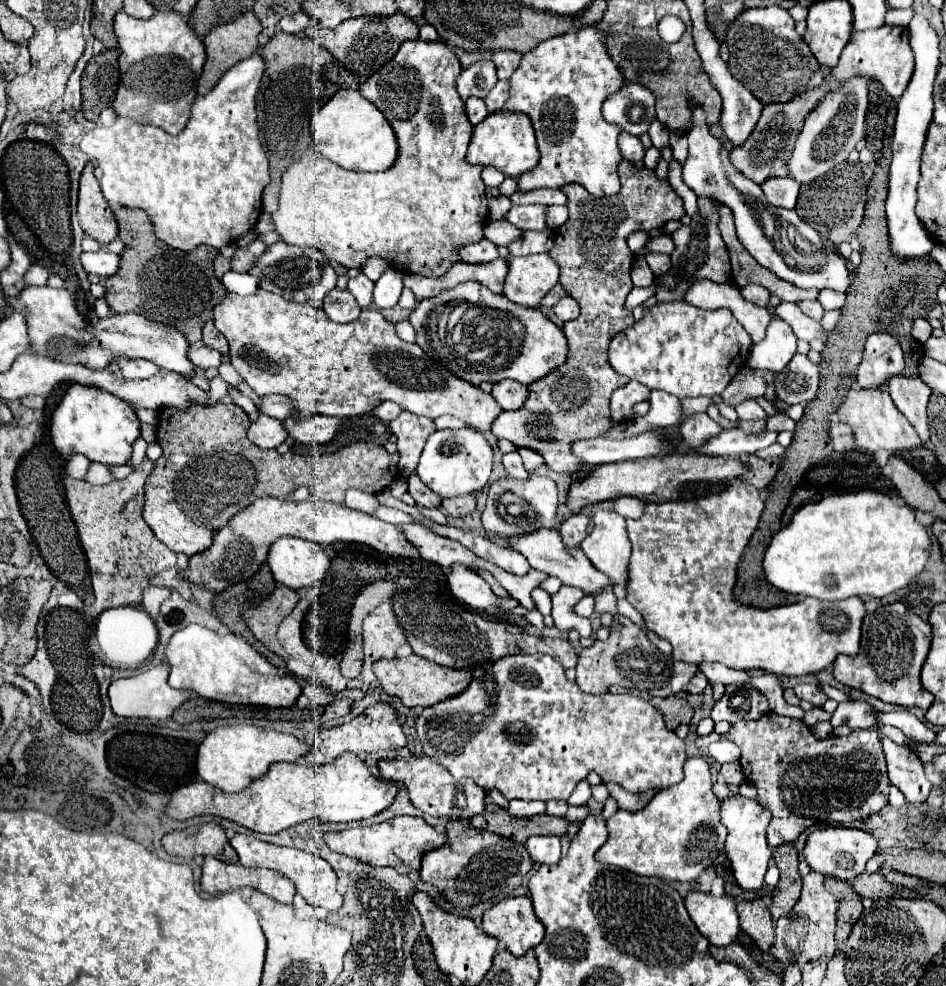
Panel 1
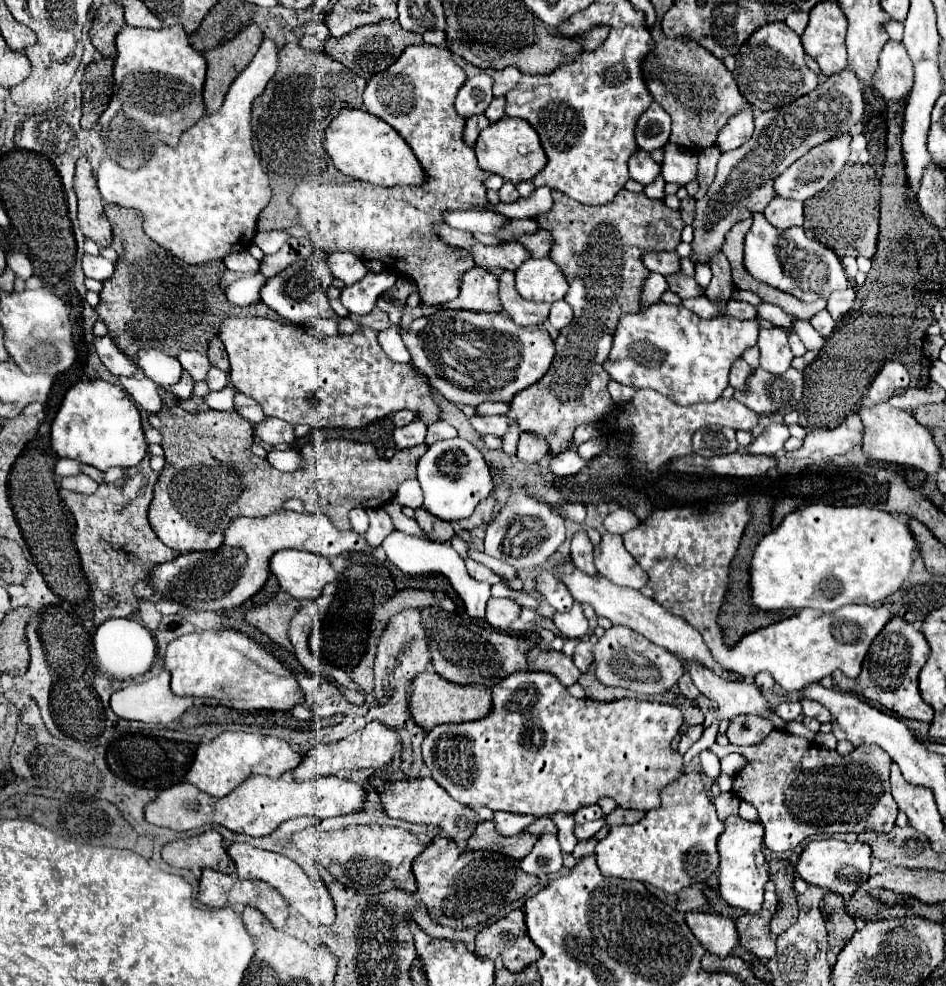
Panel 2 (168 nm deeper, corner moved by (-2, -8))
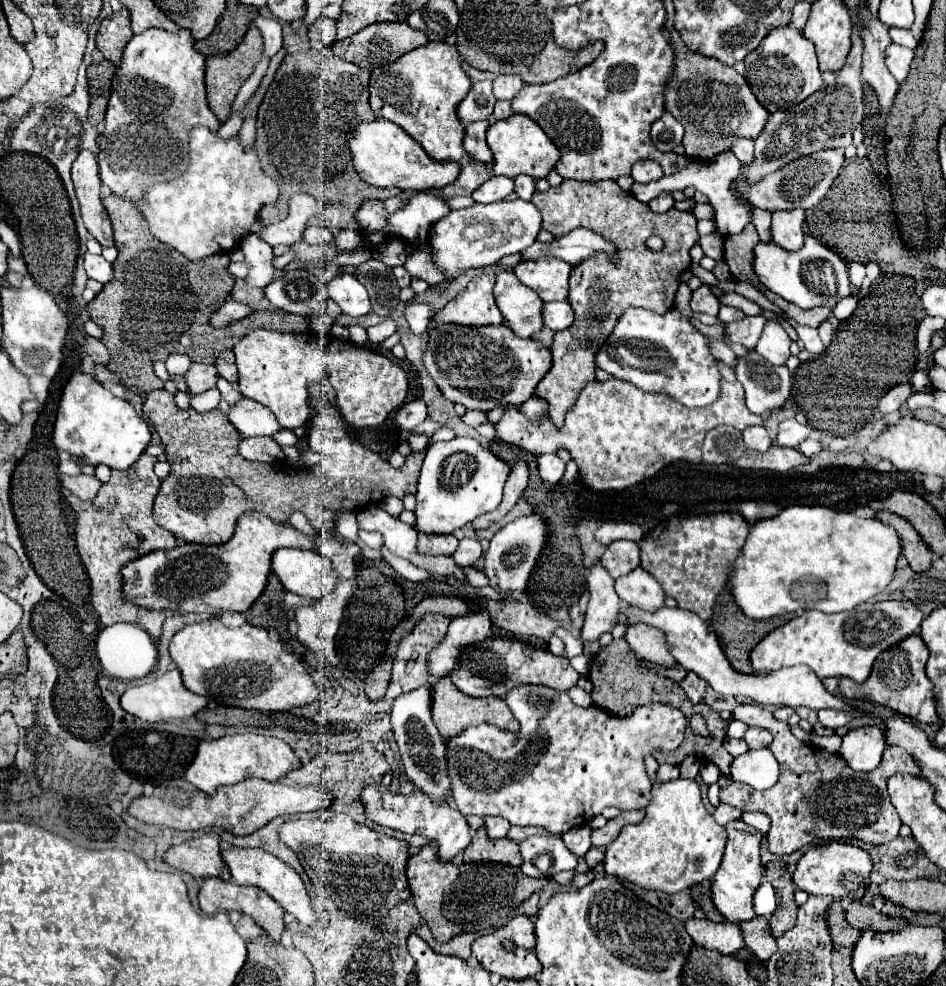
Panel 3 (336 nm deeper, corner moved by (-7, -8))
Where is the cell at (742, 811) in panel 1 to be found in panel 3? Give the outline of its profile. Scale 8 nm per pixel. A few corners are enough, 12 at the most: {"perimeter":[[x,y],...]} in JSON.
{"perimeter":[[729,821],[723,863],[711,883],[731,923],[755,917],[761,833]]}

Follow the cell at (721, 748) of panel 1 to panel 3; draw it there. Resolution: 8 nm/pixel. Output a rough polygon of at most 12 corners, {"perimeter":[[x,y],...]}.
{"perimeter":[[769,749],[733,759],[731,777],[753,789],[779,779],[779,763]]}

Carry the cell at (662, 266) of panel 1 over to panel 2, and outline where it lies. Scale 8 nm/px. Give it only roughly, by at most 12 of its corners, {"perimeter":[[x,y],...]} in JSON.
{"perimeter":[[684,273],[666,275],[670,291],[680,299],[698,297],[702,287]]}

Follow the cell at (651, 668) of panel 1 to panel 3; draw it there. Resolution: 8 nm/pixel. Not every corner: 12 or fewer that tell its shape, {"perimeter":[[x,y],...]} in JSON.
{"perimeter":[[647,623],[627,629],[627,643],[657,667],[675,667],[663,631]]}

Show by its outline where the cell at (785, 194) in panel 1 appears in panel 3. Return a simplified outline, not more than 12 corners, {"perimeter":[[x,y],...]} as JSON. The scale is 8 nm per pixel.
{"perimeter":[[775,211],[773,241],[785,251],[803,247],[805,211]]}

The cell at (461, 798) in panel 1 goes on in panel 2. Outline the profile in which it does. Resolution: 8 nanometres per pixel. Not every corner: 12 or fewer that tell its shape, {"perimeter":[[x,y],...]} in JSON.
{"perimeter":[[432,777],[370,781],[390,817],[466,841],[476,811]]}

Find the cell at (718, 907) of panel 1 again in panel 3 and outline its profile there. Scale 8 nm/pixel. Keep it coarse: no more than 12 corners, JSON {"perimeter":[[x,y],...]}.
{"perimeter":[[687,919],[695,945],[733,955],[743,943],[737,923]]}

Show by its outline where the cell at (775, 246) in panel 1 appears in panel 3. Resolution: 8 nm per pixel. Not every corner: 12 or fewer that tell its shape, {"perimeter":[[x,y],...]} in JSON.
{"perimeter":[[805,237],[755,247],[755,273],[801,309],[851,295],[847,263]]}

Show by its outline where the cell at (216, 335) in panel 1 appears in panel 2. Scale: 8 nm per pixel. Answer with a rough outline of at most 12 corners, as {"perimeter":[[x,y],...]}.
{"perimeter":[[218,337],[208,345],[214,367],[228,371],[228,355]]}

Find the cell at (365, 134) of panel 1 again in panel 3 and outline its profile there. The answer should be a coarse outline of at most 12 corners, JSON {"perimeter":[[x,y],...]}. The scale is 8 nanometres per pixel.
{"perimeter":[[385,119],[357,125],[351,155],[373,187],[451,185],[459,163],[429,159]]}

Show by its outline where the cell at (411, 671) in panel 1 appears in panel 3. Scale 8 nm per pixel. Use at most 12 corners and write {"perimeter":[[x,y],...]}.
{"perimeter":[[449,677],[433,687],[433,721],[445,739],[471,725],[519,731],[503,699],[471,699]]}

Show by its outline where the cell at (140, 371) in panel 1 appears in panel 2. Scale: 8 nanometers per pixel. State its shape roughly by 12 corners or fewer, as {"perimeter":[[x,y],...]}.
{"perimeter":[[110,335],[94,347],[114,375],[138,375],[138,365],[116,347]]}

